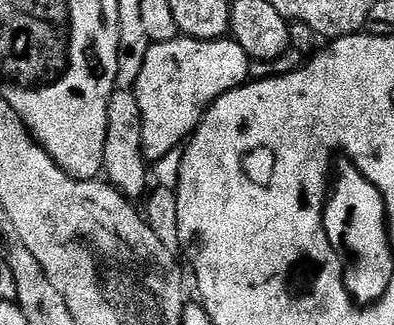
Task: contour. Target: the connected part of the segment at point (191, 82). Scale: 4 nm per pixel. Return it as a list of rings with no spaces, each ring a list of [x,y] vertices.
[[[181,35],[172,41],[157,41],[149,44],[134,90],[138,107],[142,107],[142,151],[149,162],[160,161],[170,151],[183,146],[199,127],[200,120],[204,118],[208,108],[219,97],[249,80],[248,65],[250,66],[248,53],[235,39],[199,41],[196,37]]]

